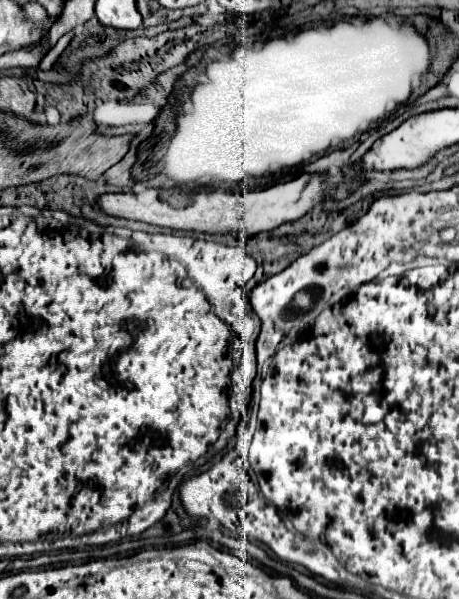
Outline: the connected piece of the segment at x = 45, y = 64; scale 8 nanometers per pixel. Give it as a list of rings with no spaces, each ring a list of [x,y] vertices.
[[[73,30],[66,33],[57,44],[49,51],[45,58],[42,59],[38,65],[38,69],[42,71],[47,71],[52,68],[53,63],[57,58],[63,53],[66,47],[69,45],[71,40],[74,38],[75,32]]]

